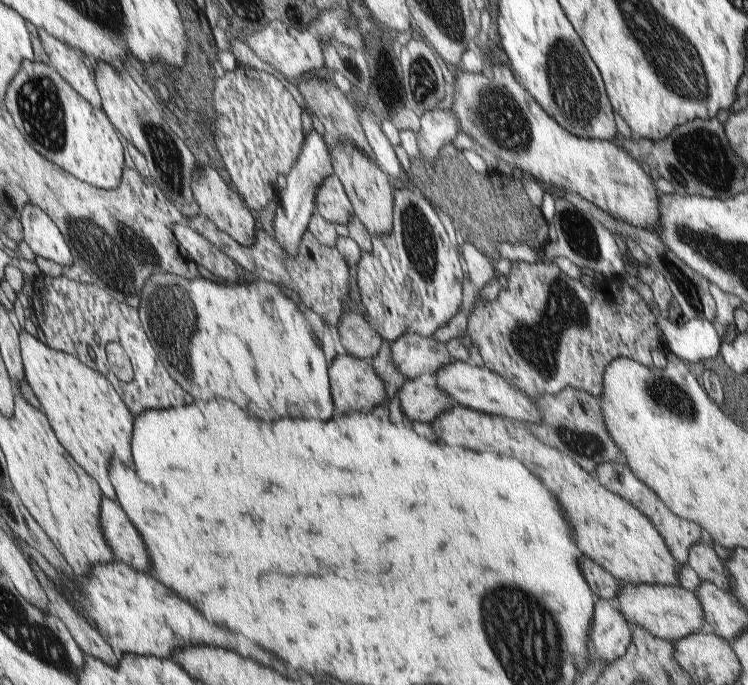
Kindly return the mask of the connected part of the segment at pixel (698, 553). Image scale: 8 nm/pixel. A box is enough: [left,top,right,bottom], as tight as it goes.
[688,539,730,590]

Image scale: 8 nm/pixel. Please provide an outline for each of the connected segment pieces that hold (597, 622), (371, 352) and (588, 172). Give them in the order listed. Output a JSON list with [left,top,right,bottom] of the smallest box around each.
[[588,598,632,666],[337,309,382,361],[450,66,658,231]]

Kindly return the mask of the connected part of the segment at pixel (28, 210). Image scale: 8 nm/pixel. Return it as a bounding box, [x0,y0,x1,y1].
[21,203,75,266]

